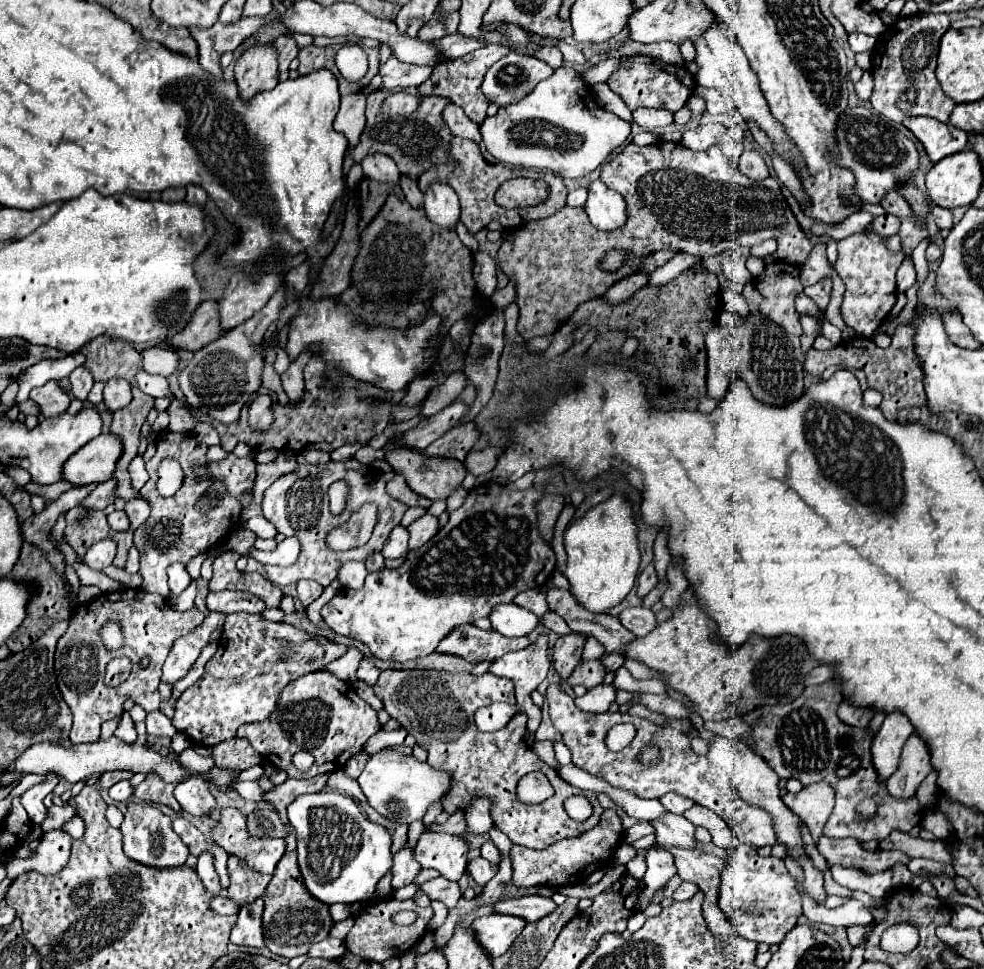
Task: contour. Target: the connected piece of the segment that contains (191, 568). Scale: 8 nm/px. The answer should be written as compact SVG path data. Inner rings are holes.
M203 551L203 553L199 553L197 557L193 557L193 559L191 559L191 563L187 563L187 565L185 565L185 571L189 573L189 577L191 577L191 579L199 579L201 565L203 565L203 561L205 561L207 557L209 557L209 551Z

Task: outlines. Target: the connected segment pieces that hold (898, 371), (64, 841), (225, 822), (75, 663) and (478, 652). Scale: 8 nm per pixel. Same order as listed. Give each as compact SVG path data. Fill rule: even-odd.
M899 325L891 347L881 349L877 345L869 345L869 347L851 347L851 345L839 345L831 351L817 351L817 349L809 349L805 355L805 369L811 375L821 375L829 365L837 365L837 367L847 367L847 369L861 369L867 375L869 387L877 389L883 393L883 403L881 403L881 411L887 419L895 421L897 411L903 407L915 407L915 405L923 405L925 399L925 391L923 391L923 373L921 373L921 365L919 359L913 353L913 329L909 325Z
M59 829L43 833L41 843L31 857L27 857L27 859L15 857L5 865L7 867L7 877L15 879L17 875L21 875L25 871L39 871L43 875L57 873L63 865L67 865L71 841L73 839Z
M237 807L221 809L221 821L215 827L211 827L211 839L217 845L221 845L229 855L241 859L257 873L267 873L267 875L273 875L279 857L283 857L283 853L285 853L285 841L269 839L269 837L251 837L247 833L247 817Z
M121 589L113 593L101 593L97 599L79 605L69 621L67 633L57 641L55 651L55 675L57 687L73 713L73 729L71 729L71 743L91 743L99 739L101 725L117 715L123 713L123 703L131 699L133 703L141 705L147 713L157 711L161 697L157 693L161 681L161 665L171 651L175 639L183 637L183 633L191 633L195 625L201 625L205 615L199 609L189 611L175 611L171 609L163 597L157 593L147 593L143 589ZM107 621L119 621L123 631L125 643L117 651L109 651L101 641L101 629ZM125 655L131 659L133 669L127 681L117 687L105 685L105 667L109 659ZM141 657L149 657L151 665L147 669L139 667Z
M463 623L457 625L437 645L435 653L455 655L471 663L481 663L481 661L495 661L509 651L527 649L529 645L531 645L529 637L519 637L519 639L499 637L499 633L495 631L483 631L471 623Z

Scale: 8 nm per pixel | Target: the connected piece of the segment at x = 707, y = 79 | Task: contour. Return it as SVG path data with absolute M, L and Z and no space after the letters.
M715 19L711 23L711 27L701 37L693 39L693 45L695 45L695 51L697 51L695 63L699 65L699 71L695 75L697 83L703 85L703 87L715 87L721 93L725 93L727 97L731 97L735 107L743 115L743 119L757 121L759 127L775 143L775 147L781 153L781 157L787 161L785 153L791 153L791 145L787 145L787 137L783 137L783 129L779 129L779 125L775 125L775 119L771 117L771 113L767 109L767 101L763 101L763 93L759 93L759 81L755 81L755 73L751 69L743 49L739 49L739 43L729 41L725 31L723 31L723 27L719 25L719 19Z

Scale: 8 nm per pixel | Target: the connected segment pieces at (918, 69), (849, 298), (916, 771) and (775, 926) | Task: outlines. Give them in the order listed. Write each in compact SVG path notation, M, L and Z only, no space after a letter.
M917 13L913 17L899 17L891 23L879 37L873 47L873 79L875 89L871 95L871 105L877 113L885 115L891 121L901 123L905 117L933 117L941 123L947 123L955 101L951 101L935 79L935 63L939 41L949 29L949 13Z
M871 227L871 231L865 229L865 231L853 233L839 241L839 257L835 263L835 271L847 287L843 305L841 305L841 313L843 313L843 321L849 327L853 327L857 331L857 335L861 335L861 337L871 337L897 301L895 273L897 273L901 261L905 259L905 253L889 251L883 239L885 237L875 233L875 229Z
M911 735L903 747L903 757L899 761L897 773L887 781L887 791L895 799L909 799L917 793L917 787L931 771L931 757L927 745Z
M747 845L727 847L719 885L719 907L737 935L767 945L779 945L803 913L801 895L783 859L759 857L757 851L747 849Z

